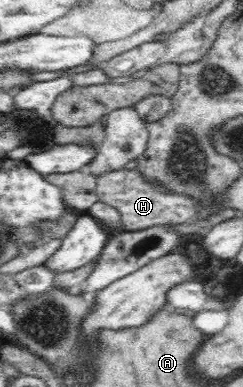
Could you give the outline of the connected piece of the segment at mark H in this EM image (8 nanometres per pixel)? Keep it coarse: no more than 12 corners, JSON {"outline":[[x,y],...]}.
{"outline":[[136,168],[104,173],[97,198],[124,230],[193,222],[194,199],[164,193]]}

